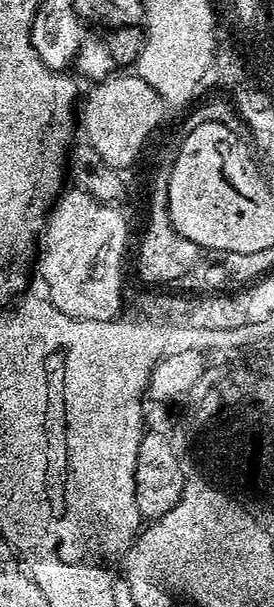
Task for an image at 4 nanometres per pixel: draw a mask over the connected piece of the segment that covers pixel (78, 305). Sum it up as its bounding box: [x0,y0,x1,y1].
[38,187,128,321]

